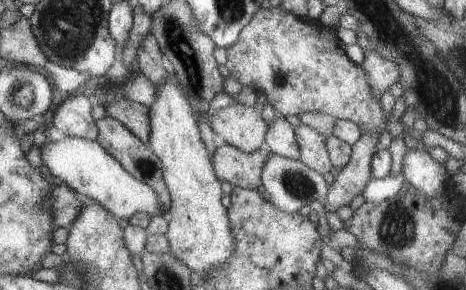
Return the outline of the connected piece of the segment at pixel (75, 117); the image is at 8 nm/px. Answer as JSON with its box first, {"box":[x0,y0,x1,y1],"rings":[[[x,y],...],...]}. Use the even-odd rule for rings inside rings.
{"box":[51,94,99,141],"rings":[[[72,94],[57,106],[51,124],[66,136],[96,141],[99,128],[92,117],[92,108],[89,97]]]}

